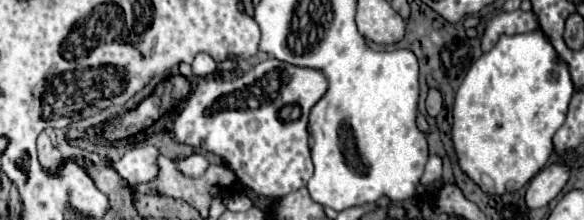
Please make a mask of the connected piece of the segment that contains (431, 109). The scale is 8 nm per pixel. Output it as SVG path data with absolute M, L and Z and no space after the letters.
M431 89L429 95L427 95L427 113L431 117L437 117L441 113L441 107L443 107L443 99L441 99L441 93L437 89Z

